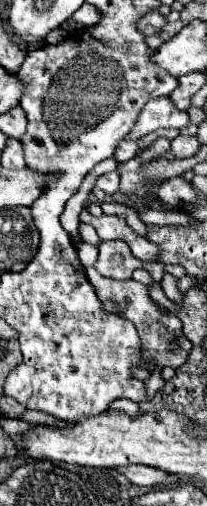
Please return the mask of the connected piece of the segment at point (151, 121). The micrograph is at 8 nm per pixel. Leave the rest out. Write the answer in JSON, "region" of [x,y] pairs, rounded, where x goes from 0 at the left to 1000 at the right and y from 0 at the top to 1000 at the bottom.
{"region":[[[763,192],[763,196],[734,196],[705,204],[705,211],[667,227],[667,239],[657,239],[638,263],[609,275],[667,275],[773,251],[879,255],[908,243],[918,243],[918,227],[899,219],[860,219],[831,208],[821,192]]]}

